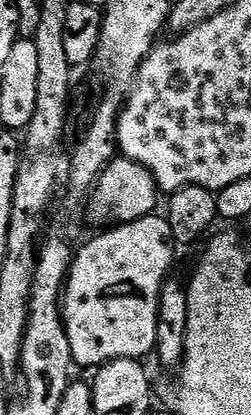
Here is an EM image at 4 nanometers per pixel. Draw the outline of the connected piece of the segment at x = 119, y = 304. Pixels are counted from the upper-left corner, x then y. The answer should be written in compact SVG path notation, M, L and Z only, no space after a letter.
M159 213L142 220L116 224L105 230L108 230L105 234L90 239L88 243L85 241L79 247L76 259L72 262L72 271L68 273L68 282L64 286L64 327L70 336L72 360L77 367L99 368L119 358L144 360L147 354L149 357L155 351L160 293L173 273L172 265L176 262L178 243L172 237L167 217Z

